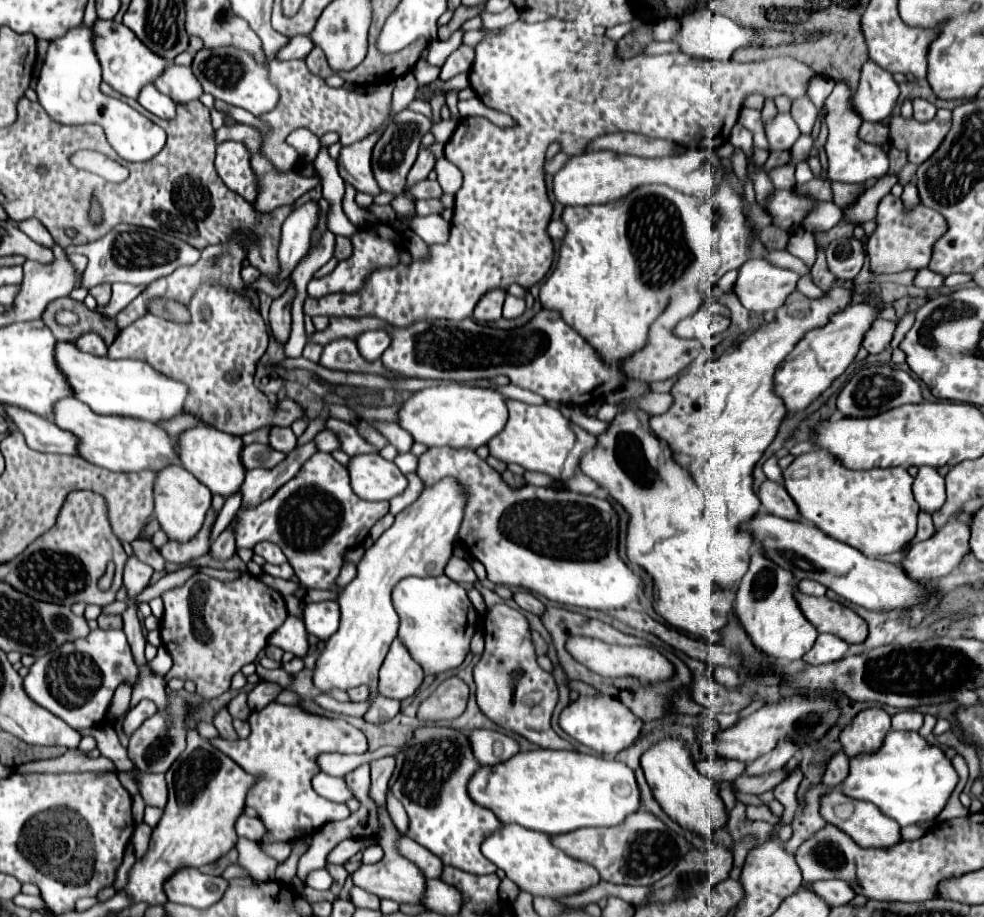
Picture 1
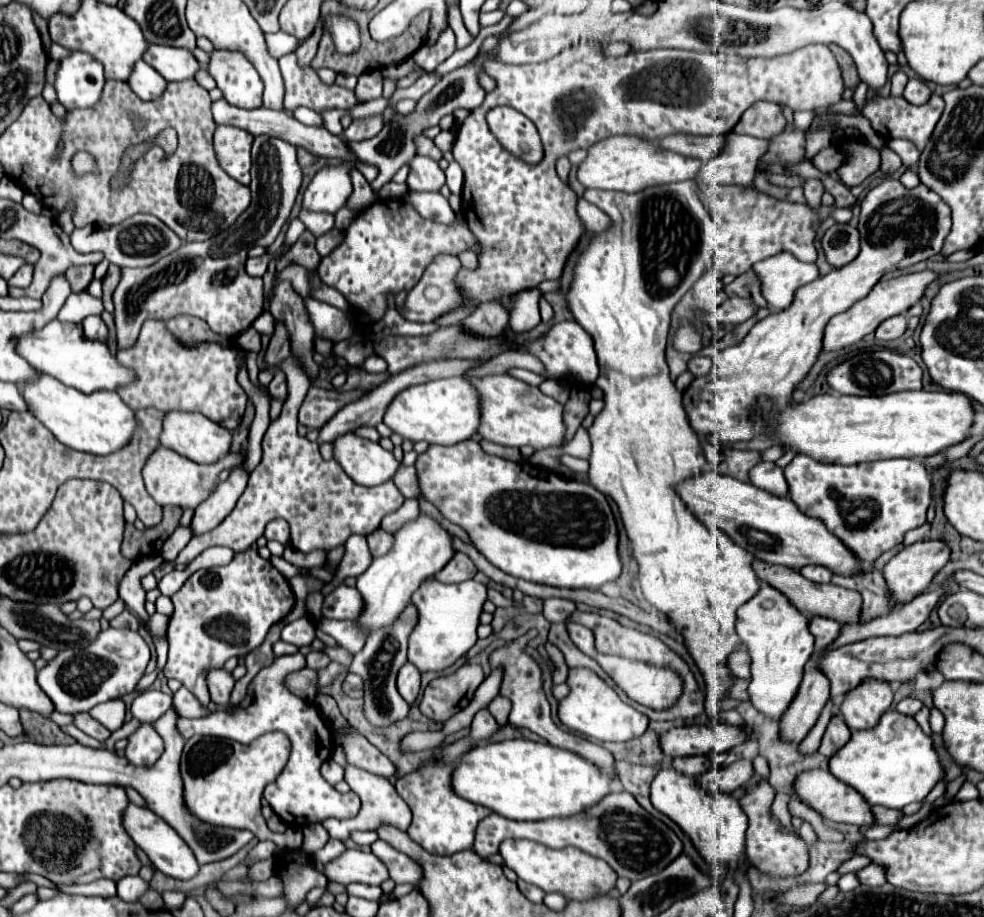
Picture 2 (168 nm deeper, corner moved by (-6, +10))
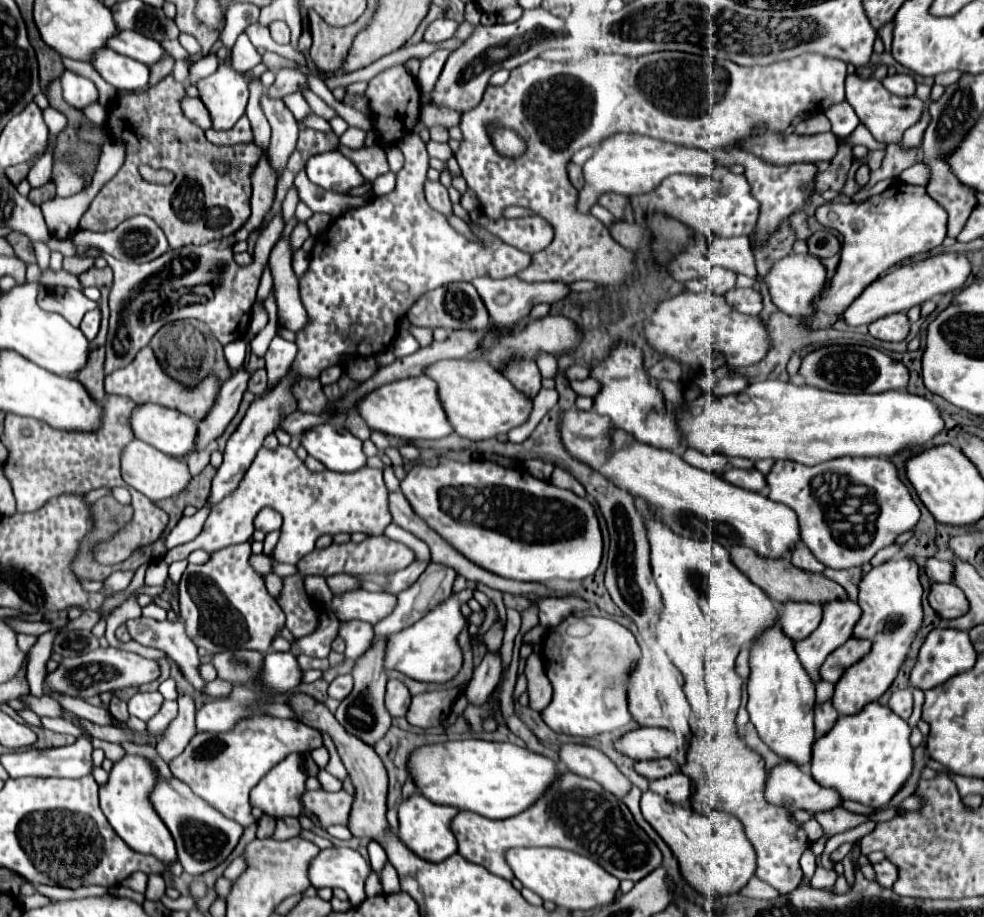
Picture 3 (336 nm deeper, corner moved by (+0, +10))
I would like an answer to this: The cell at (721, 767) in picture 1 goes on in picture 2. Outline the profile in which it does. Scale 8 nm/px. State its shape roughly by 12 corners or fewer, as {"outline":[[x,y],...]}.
{"outline":[[678,757],[670,765],[680,773],[708,771],[706,757]]}

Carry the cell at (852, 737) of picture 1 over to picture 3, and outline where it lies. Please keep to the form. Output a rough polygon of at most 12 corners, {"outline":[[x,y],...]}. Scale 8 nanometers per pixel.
{"outline":[[896,557],[858,583],[852,637],[872,649],[836,683],[854,715],[896,679],[924,621],[918,565]]}

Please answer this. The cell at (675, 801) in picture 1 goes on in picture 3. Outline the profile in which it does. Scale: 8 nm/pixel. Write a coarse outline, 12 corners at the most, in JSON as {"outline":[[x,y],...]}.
{"outline":[[652,791],[644,819],[708,899],[754,875],[742,823]]}

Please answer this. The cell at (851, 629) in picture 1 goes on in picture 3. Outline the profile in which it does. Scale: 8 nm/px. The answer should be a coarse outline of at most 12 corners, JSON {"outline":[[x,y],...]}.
{"outline":[[730,547],[734,565],[774,603],[828,603],[846,591],[786,557]]}

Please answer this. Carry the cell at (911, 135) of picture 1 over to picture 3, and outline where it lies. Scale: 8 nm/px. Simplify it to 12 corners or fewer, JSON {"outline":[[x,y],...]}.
{"outline":[[846,77],[846,101],[880,143],[920,119],[918,97],[892,95],[874,77]]}

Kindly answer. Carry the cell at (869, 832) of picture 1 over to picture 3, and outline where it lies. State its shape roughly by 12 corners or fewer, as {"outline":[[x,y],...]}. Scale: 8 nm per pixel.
{"outline":[[784,761],[768,769],[766,801],[808,813],[840,805],[834,789]]}

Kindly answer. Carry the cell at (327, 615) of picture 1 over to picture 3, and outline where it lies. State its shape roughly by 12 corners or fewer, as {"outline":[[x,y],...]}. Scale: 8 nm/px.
{"outline":[[364,589],[334,597],[340,621],[376,625],[396,605],[392,593]]}

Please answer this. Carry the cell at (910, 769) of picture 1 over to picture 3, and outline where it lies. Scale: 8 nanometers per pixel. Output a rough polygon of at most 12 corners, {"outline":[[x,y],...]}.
{"outline":[[882,703],[814,741],[812,777],[886,805],[912,771],[910,727]]}

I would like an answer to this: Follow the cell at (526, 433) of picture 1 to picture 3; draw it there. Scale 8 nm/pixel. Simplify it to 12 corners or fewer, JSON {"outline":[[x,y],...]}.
{"outline":[[482,359],[436,361],[452,429],[472,441],[528,421],[532,401]]}

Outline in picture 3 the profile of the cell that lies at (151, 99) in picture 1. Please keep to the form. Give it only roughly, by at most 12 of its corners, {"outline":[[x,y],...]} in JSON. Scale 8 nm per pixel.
{"outline":[[102,49],[92,65],[116,89],[148,83],[146,65]]}

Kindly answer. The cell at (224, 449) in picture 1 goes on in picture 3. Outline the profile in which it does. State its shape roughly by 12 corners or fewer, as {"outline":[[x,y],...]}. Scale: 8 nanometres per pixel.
{"outline":[[136,405],[136,439],[170,457],[194,447],[196,421],[162,405]]}

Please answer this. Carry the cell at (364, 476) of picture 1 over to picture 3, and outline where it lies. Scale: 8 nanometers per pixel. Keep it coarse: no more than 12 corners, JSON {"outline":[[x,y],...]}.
{"outline":[[322,423],[300,445],[330,471],[366,465],[362,441]]}

